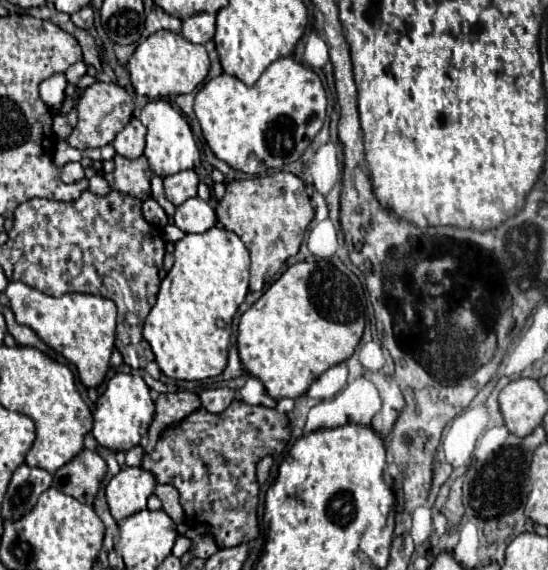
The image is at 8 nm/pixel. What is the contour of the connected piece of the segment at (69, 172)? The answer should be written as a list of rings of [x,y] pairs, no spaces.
[[[66,163],[66,165],[62,167],[60,179],[62,179],[64,183],[76,183],[76,181],[84,179],[84,169],[82,169],[82,165],[80,165],[80,163]]]

